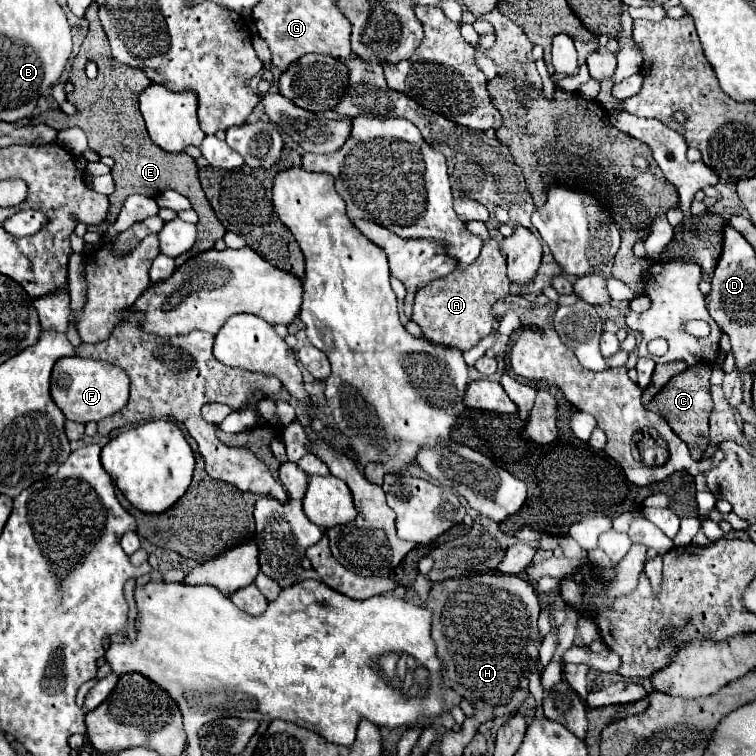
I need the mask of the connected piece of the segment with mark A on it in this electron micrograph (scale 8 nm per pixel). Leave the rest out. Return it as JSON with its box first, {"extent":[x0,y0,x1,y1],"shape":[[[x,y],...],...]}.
{"extent":[412,238,510,350],"shape":[[[490,238],[484,242],[478,260],[466,272],[454,270],[452,274],[436,278],[418,288],[412,320],[422,328],[424,336],[430,342],[470,350],[492,332],[496,320],[492,314],[492,304],[498,298],[504,298],[508,294],[508,288],[510,280],[506,276],[506,260],[500,252],[498,242]]]}

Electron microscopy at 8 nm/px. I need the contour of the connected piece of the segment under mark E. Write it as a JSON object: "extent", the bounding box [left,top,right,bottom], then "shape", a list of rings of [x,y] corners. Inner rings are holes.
{"extent":[30,2,226,266],"shape":[[[96,2],[90,4],[84,18],[90,22],[90,28],[88,28],[88,34],[80,46],[78,56],[74,58],[72,70],[68,74],[68,80],[74,84],[74,92],[66,96],[68,102],[74,102],[78,106],[80,114],[68,116],[68,114],[62,114],[60,108],[56,108],[56,110],[48,110],[40,116],[34,116],[30,120],[30,124],[46,124],[46,126],[52,126],[54,130],[78,126],[86,132],[90,148],[94,148],[100,156],[112,156],[116,160],[116,164],[112,168],[116,190],[114,190],[114,194],[110,194],[110,208],[108,208],[108,216],[104,220],[104,226],[112,226],[116,222],[116,216],[120,214],[122,204],[130,194],[144,194],[144,196],[155,198],[165,190],[176,190],[182,196],[186,196],[198,214],[198,224],[196,224],[198,238],[188,254],[176,258],[176,266],[180,266],[188,258],[192,258],[204,250],[210,250],[214,246],[214,242],[226,234],[226,230],[220,224],[220,220],[216,218],[212,206],[208,204],[208,200],[202,192],[196,162],[184,152],[172,154],[172,152],[164,152],[162,148],[152,144],[152,140],[146,132],[146,126],[144,126],[144,118],[138,110],[138,96],[140,96],[142,88],[146,88],[150,84],[150,80],[144,76],[144,72],[116,64],[112,60],[110,48],[106,44],[106,34],[102,30],[100,20],[98,20],[98,4]],[[88,60],[94,60],[98,64],[98,76],[94,80],[88,80],[84,76],[84,64]]]}

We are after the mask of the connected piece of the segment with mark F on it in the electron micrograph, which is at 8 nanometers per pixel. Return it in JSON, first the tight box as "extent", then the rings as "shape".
{"extent":[50,358,130,422],"shape":[[[60,358],[52,368],[50,378],[50,394],[56,406],[64,412],[64,416],[72,422],[98,422],[110,414],[120,412],[128,402],[130,378],[122,372],[122,368],[112,366],[110,362],[96,362],[90,358]]]}

